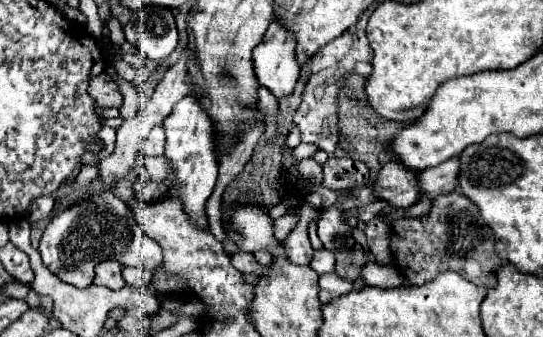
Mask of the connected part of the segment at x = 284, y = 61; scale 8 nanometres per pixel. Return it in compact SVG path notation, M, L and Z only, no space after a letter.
M272 21L262 43L254 47L252 59L260 85L276 99L294 91L300 77L300 65L294 59L294 35L290 35L290 31L282 31L282 27Z

